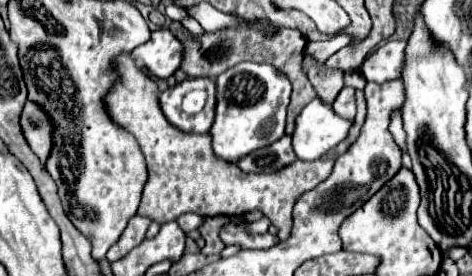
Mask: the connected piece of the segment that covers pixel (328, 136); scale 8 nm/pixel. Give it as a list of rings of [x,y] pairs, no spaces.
[[[313,99],[297,117],[293,149],[299,159],[315,161],[339,145],[349,133],[351,121],[339,117],[331,105]]]

